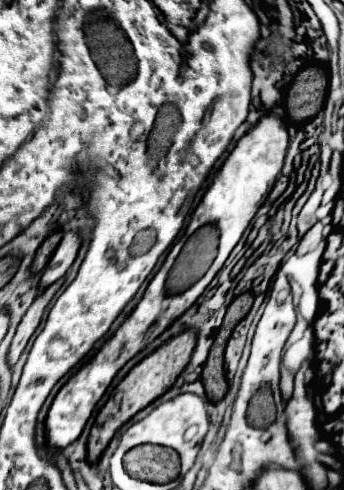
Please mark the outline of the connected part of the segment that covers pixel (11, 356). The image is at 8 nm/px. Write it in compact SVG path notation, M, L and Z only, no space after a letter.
M62 278L62 280L58 280L58 282L54 282L52 286L48 286L42 294L38 294L38 296L36 296L36 300L32 302L32 306L28 308L28 312L24 314L22 322L20 322L20 324L18 324L18 328L16 328L16 334L14 334L14 338L12 338L12 344L10 344L10 348L8 348L6 362L8 362L8 366L10 366L10 368L18 362L18 358L20 358L22 350L26 348L26 344L28 344L30 336L34 334L36 326L40 324L40 318L42 318L42 314L44 314L44 308L46 308L46 306L48 306L48 302L52 300L54 292L62 286L62 282L64 282L64 278Z

